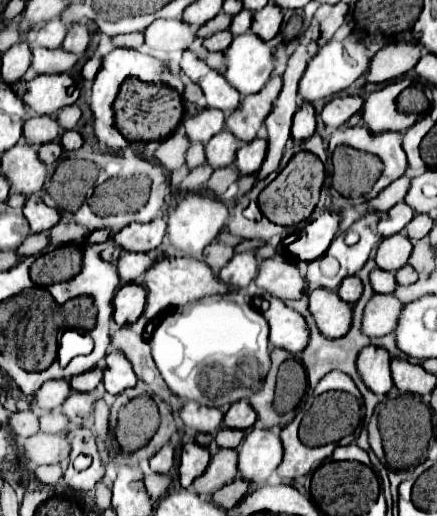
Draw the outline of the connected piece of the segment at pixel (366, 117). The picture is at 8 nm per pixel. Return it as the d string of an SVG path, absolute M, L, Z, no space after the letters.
M401 79L395 83L387 83L383 89L373 91L365 97L365 103L361 109L361 119L363 119L363 125L373 135L379 135L383 131L403 133L419 119L419 115L401 113L395 105L397 95L403 89L407 89L409 85L413 85L413 79Z

